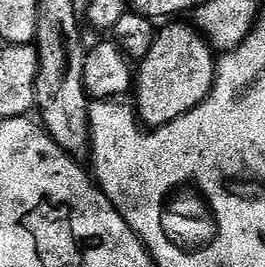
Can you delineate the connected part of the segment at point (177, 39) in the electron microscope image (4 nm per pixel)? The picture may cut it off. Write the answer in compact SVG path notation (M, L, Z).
M180 20L172 23L173 26L164 24L157 29L154 48L139 59L134 74L134 109L139 121L148 128L165 126L178 120L178 116L186 116L186 112L198 108L208 99L216 83L218 58L208 39L193 25L183 26Z

